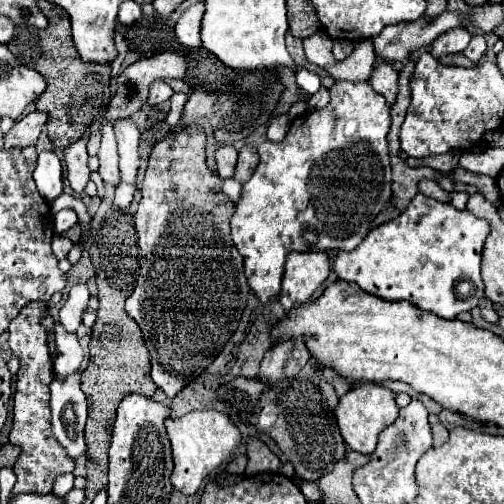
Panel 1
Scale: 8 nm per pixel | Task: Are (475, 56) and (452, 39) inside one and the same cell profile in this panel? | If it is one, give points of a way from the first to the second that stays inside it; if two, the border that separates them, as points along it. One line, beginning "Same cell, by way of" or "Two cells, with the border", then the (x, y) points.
Two cells, with the border (463, 53), (463, 50), (467, 47), (467, 44), (469, 44), (469, 42), (471, 41), (473, 34)

